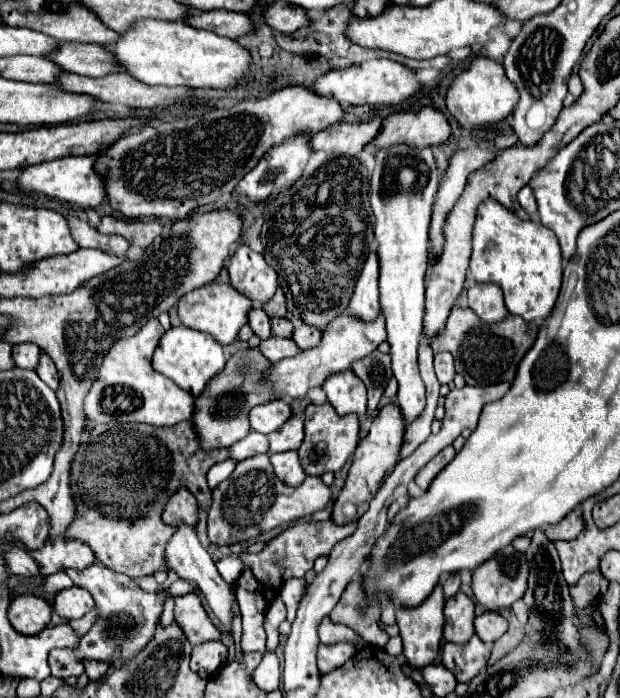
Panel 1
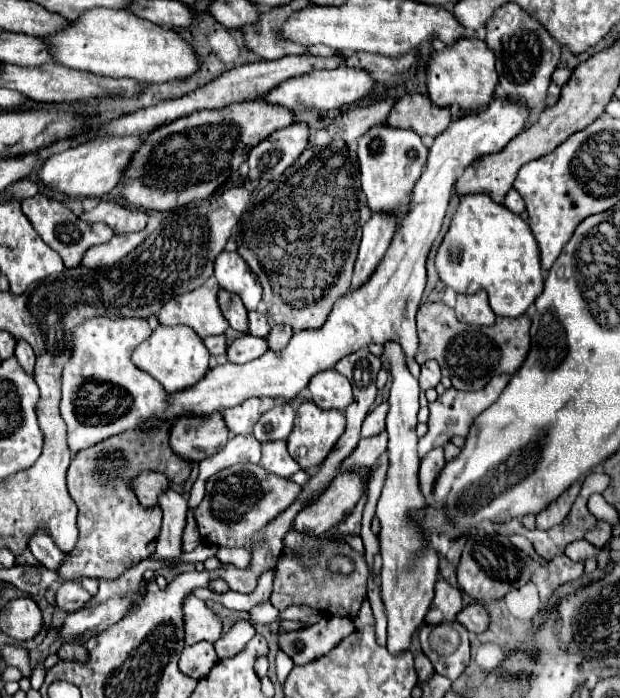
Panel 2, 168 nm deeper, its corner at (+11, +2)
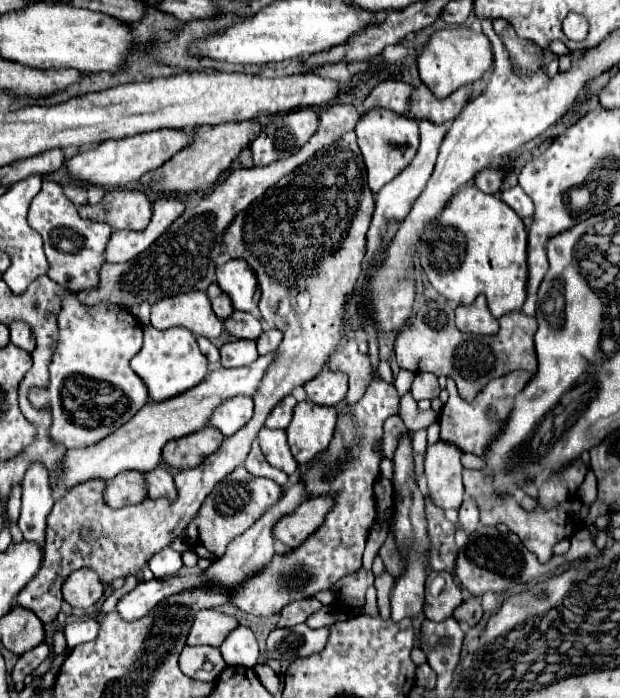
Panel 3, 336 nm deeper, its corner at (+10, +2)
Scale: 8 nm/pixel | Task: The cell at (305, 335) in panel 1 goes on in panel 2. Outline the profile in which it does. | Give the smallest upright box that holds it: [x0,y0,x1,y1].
[267,325,293,351]

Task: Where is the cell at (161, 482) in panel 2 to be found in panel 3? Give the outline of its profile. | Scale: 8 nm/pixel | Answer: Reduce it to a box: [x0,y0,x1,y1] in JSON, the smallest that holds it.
[104,471,146,509]

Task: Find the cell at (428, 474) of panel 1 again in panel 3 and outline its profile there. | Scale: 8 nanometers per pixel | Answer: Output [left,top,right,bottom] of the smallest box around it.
[426,443,464,509]

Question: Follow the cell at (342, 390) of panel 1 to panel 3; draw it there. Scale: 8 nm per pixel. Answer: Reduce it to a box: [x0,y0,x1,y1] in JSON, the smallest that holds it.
[304,369,348,407]

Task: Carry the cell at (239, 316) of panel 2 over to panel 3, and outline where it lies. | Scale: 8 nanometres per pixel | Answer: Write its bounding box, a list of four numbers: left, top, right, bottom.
[206,283,234,319]

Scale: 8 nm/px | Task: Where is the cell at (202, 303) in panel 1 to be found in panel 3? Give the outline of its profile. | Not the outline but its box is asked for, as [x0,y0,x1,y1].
[150,291,224,339]

